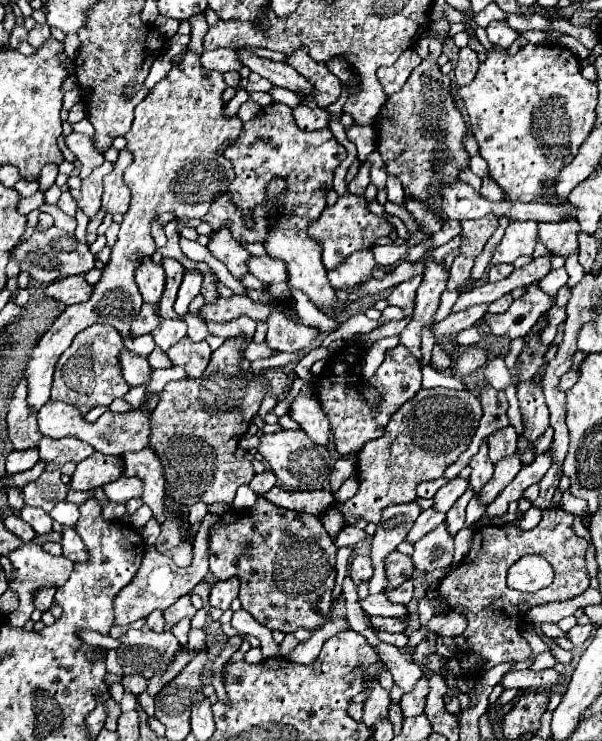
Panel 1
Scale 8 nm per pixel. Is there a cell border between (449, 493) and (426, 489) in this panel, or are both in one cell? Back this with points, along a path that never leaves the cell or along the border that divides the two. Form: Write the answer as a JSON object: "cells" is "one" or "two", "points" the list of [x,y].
{"cells":"two","points":[[434,498],[436,492],[442,486],[444,486],[444,484],[447,484],[447,481]]}

